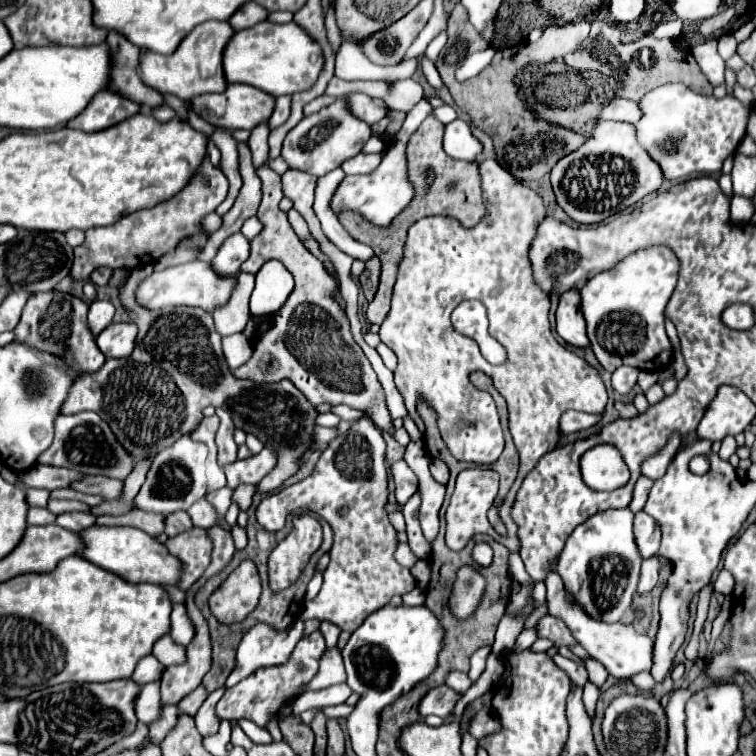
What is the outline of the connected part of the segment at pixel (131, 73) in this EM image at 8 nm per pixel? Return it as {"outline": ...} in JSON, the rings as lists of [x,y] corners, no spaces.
{"outline":[[[109,31],[107,43],[113,51],[113,71],[111,71],[111,89],[119,89],[125,97],[133,97],[133,101],[139,101],[145,109],[157,107],[163,103],[161,93],[155,89],[143,85],[139,77],[139,47],[131,45],[123,35],[117,31]]]}

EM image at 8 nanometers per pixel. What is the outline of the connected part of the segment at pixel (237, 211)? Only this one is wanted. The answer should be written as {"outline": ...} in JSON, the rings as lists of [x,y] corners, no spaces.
{"outline":[[[237,143],[239,149],[239,173],[243,179],[243,187],[239,191],[239,197],[235,201],[235,205],[231,207],[231,211],[223,217],[223,225],[219,231],[215,231],[207,245],[203,247],[199,259],[201,261],[211,261],[217,255],[219,245],[233,233],[237,233],[241,229],[241,225],[253,217],[261,205],[261,181],[255,173],[253,161],[251,161],[251,149],[247,143]]]}

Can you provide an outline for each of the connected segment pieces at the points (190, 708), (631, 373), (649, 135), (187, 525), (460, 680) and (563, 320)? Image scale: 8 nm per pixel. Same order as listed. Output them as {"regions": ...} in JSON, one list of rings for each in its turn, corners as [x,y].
{"regions":[[[[199,685],[193,693],[189,693],[189,695],[183,699],[177,707],[179,707],[179,711],[181,711],[181,713],[185,713],[185,715],[193,717],[205,699],[207,699],[207,691]]],[[[621,367],[617,371],[613,371],[613,389],[621,395],[629,393],[635,383],[637,383],[637,375],[639,375],[639,369],[633,369],[633,367]]],[[[669,83],[649,91],[641,101],[643,119],[635,123],[639,143],[661,165],[667,179],[681,179],[693,173],[719,173],[723,161],[733,155],[747,133],[747,121],[755,107],[743,105],[733,95],[717,99],[701,95],[683,83]]],[[[171,513],[171,515],[167,515],[165,533],[167,533],[169,537],[175,537],[175,535],[179,535],[179,533],[191,529],[191,527],[193,527],[193,523],[191,523],[191,519],[187,517],[187,513]]],[[[455,671],[455,673],[449,673],[447,681],[445,681],[451,689],[455,689],[457,693],[465,693],[473,683],[471,679],[467,677],[467,673],[461,673],[461,671]]],[[[567,291],[559,299],[557,307],[557,333],[573,347],[587,347],[587,325],[579,309],[579,293]]]]}

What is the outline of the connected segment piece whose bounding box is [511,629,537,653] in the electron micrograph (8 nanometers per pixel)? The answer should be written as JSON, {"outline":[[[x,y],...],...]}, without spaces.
{"outline":[[[529,629],[529,631],[523,631],[519,637],[517,637],[517,641],[515,641],[515,645],[513,645],[513,649],[511,649],[511,653],[521,653],[521,651],[525,651],[533,641],[537,639],[537,633],[535,633],[535,629]]]}

